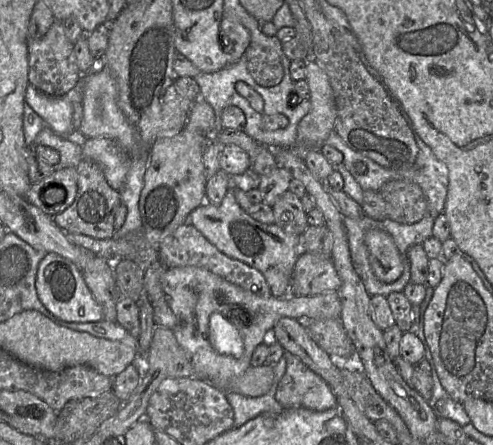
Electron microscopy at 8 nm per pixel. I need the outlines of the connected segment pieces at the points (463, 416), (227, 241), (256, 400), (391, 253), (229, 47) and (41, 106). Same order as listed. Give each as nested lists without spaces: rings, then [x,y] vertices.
[[[435,366],[430,370],[430,375],[433,380],[433,393],[428,403],[437,417],[451,419],[461,427],[471,423],[463,404],[453,400],[441,385]]]
[[[229,189],[219,205],[207,201],[192,211],[186,224],[191,224],[221,253],[259,271],[275,298],[290,295],[290,277],[302,252],[302,236],[288,233],[275,224],[254,220],[238,205]]]
[[[282,357],[274,366],[274,380],[270,390],[259,397],[240,395],[233,391],[226,392],[226,398],[234,412],[233,428],[244,425],[249,420],[262,414],[280,414],[284,408],[275,398],[280,380],[286,370],[286,360]]]
[[[378,228],[370,229],[364,241],[374,276],[384,283],[396,281],[402,275],[404,265],[392,236]]]
[[[223,15],[219,35],[228,64],[237,63],[251,43],[249,31],[236,18]]]
[[[28,86],[25,92],[25,106],[37,113],[47,126],[57,135],[65,135],[74,131],[73,105],[67,98],[53,98],[42,94]]]

